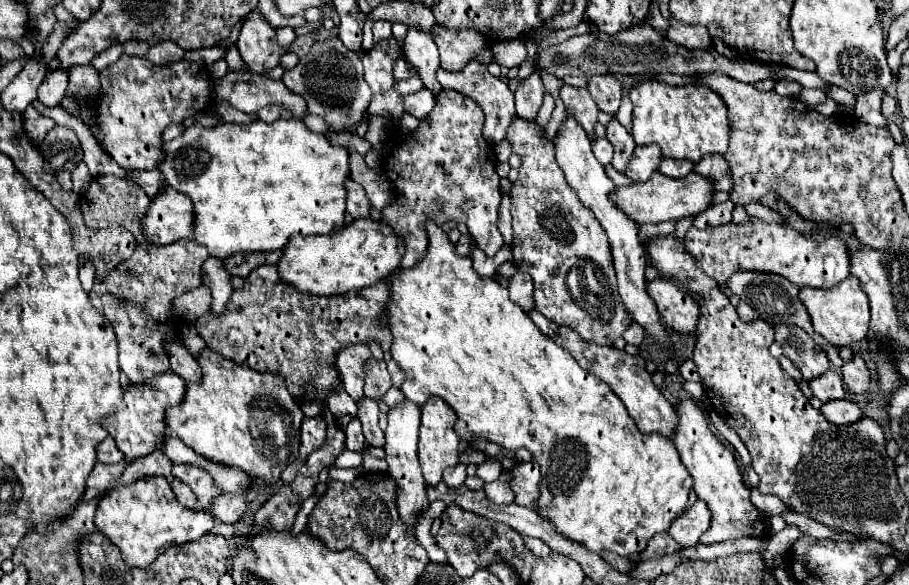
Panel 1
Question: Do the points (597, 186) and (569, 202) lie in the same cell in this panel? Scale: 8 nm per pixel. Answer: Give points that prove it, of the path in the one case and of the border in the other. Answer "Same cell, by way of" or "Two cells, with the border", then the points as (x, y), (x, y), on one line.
Two cells, with the border (557, 164), (561, 168), (569, 187), (577, 193), (579, 201), (582, 201), (583, 205), (593, 212), (595, 219), (599, 221), (603, 229)

